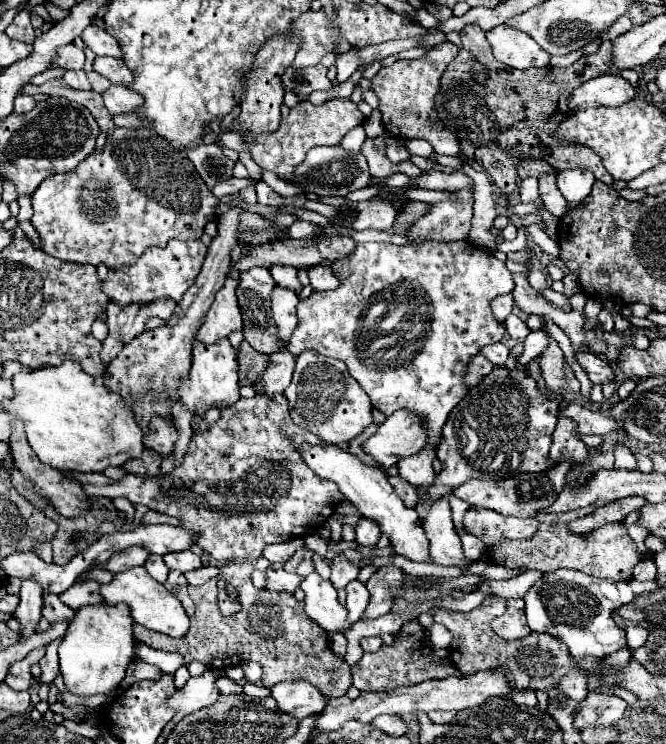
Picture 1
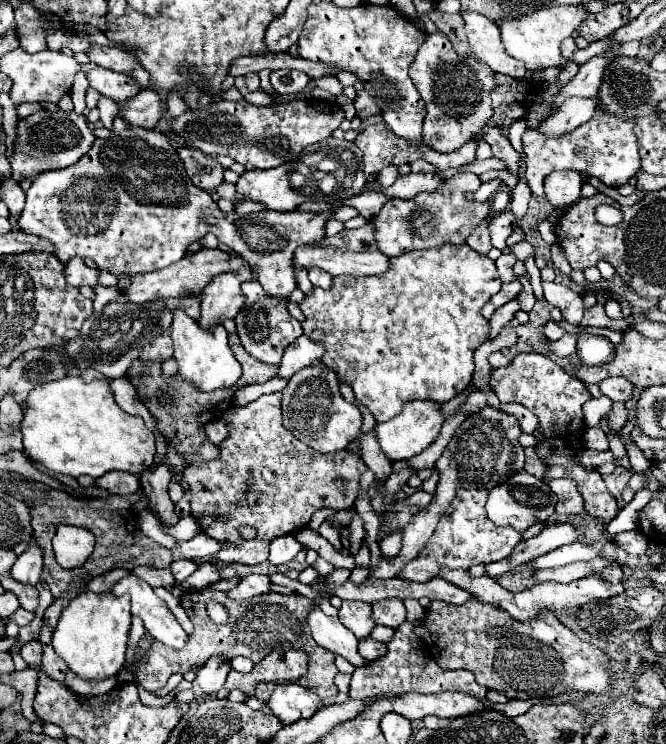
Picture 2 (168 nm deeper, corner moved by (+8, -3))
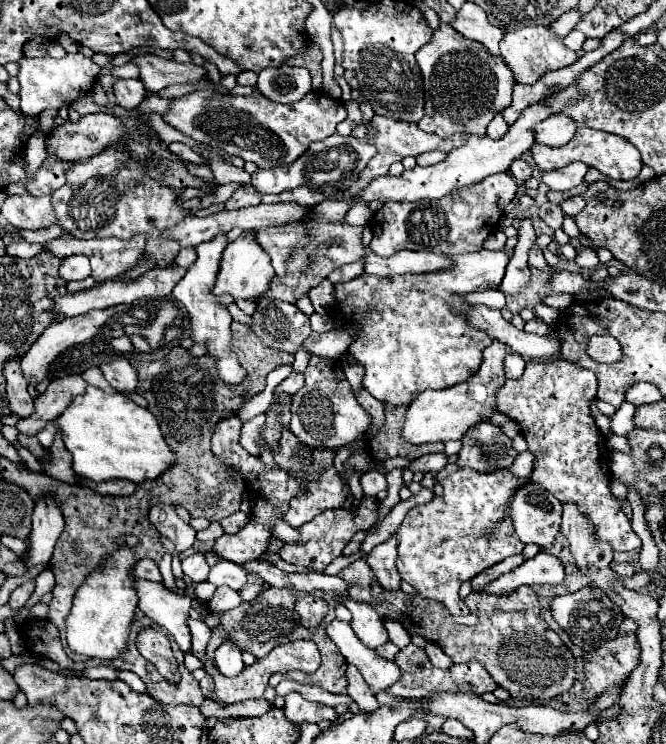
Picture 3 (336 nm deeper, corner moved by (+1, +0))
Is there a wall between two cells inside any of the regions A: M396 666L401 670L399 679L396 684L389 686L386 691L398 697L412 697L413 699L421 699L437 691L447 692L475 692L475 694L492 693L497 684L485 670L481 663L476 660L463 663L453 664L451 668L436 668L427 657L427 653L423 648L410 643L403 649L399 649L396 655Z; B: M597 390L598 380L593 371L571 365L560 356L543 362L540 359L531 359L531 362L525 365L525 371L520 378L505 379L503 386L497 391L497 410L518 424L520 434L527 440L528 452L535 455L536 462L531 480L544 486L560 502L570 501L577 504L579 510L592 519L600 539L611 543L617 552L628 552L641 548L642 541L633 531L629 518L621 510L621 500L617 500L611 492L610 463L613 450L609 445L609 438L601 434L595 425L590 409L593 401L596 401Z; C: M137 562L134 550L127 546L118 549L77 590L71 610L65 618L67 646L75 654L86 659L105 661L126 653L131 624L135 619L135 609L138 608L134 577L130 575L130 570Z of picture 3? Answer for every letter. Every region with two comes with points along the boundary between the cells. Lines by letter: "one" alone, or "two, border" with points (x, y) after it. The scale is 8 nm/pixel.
A: one
B: one
C: one

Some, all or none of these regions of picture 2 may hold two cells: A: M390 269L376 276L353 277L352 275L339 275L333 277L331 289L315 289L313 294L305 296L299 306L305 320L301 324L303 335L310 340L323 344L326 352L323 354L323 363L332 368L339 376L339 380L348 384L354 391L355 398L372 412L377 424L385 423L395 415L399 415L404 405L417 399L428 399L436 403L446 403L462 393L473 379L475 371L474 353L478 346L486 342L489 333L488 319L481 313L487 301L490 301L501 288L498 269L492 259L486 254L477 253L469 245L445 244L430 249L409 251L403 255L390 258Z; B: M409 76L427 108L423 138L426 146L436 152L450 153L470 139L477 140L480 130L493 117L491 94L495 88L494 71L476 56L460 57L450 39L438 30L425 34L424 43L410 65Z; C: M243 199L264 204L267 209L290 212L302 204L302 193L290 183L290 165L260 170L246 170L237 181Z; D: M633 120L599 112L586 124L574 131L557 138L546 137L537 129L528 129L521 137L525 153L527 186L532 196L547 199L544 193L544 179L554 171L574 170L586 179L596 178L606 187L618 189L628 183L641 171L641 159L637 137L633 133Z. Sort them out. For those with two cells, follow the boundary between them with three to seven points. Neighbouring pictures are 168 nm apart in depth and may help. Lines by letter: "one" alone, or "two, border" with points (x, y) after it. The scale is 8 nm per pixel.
A: one
B: one
C: one
D: one

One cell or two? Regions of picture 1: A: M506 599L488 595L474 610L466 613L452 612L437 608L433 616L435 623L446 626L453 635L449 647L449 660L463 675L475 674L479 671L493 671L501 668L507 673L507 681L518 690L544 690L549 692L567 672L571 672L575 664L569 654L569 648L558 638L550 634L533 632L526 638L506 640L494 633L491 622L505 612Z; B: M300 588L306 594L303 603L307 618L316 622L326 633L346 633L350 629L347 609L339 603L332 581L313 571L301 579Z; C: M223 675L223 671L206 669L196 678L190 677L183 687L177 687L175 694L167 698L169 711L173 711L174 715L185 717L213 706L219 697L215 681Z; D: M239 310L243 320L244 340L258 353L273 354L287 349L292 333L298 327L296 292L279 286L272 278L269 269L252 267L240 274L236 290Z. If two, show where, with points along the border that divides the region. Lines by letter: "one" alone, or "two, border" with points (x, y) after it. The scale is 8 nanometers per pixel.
A: one
B: one
C: one
D: two, border (276, 284), (271, 291), (270, 308), (281, 348)

